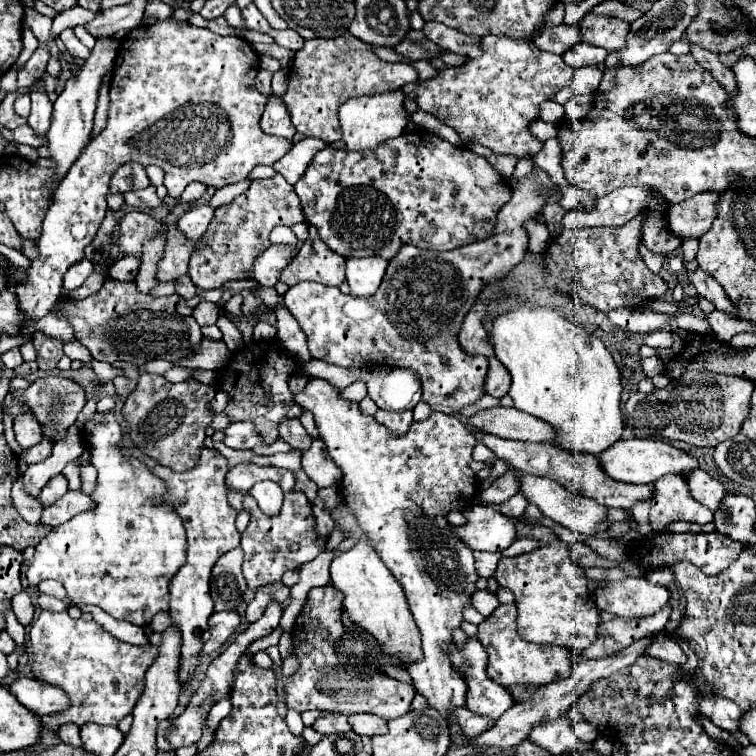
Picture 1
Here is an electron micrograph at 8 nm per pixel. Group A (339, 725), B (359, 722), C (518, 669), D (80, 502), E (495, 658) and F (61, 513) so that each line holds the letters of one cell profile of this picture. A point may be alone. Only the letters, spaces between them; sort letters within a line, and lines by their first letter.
A
B
C E
D F

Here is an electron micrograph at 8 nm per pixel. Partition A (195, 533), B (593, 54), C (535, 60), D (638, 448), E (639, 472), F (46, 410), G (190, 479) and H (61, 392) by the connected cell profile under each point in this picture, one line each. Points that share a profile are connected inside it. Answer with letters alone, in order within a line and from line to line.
A G
B
C
D E
F H

